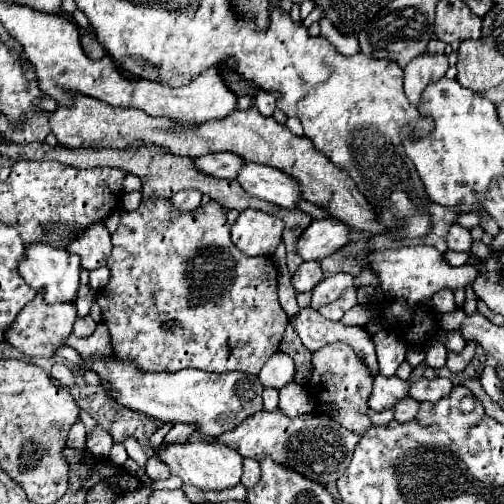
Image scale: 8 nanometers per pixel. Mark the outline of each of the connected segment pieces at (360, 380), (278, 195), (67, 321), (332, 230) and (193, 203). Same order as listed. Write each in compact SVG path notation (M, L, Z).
M329 343L313 351L311 363L313 363L313 371L305 389L309 391L315 403L315 409L323 411L329 419L341 423L349 431L357 431L357 435L363 435L371 427L371 419L367 411L369 411L369 395L373 387L373 377L369 369L355 355L355 351L345 343Z
M245 163L239 171L237 181L249 195L265 199L285 209L297 209L297 203L303 199L301 183L285 175L283 171L277 171L275 167Z
M37 295L17 315L17 319L11 325L9 335L5 339L7 339L7 343L11 343L15 349L19 349L27 357L53 357L55 351L59 347L65 347L67 339L73 335L75 319L77 319L77 311L75 311L73 303L61 303L61 305L51 307L41 299L41 295Z
M329 217L313 221L295 241L295 251L303 257L303 261L319 261L347 243L349 237L345 223Z
M179 191L177 195L171 197L171 203L173 203L173 209L189 213L189 211L193 211L193 209L199 207L201 193L199 191Z

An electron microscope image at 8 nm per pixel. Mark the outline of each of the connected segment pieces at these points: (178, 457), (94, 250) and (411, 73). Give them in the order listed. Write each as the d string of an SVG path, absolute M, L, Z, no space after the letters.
M197 441L197 443L169 445L159 453L159 459L163 463L167 463L171 473L181 477L183 483L189 483L201 491L231 489L231 487L239 485L241 473L243 473L243 457L235 449L231 449L227 445L219 445L219 443Z
M93 223L93 227L85 229L81 237L67 245L67 251L77 253L81 257L83 269L99 269L107 265L111 251L111 235L103 223Z
M423 53L415 57L409 67L405 67L405 95L409 101L413 101L415 107L419 107L423 91L429 83L435 83L447 73L447 57L445 53L441 55L429 55Z

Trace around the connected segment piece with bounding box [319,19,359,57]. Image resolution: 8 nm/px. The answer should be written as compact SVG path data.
M321 19L319 27L321 27L321 37L325 37L343 57L353 57L359 53L359 43L357 43L355 35L337 33L329 19Z

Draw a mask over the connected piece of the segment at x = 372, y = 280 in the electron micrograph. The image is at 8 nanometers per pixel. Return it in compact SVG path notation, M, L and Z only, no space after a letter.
M367 267L362 268L360 274L357 276L357 283L361 286L373 285L374 287L379 287L379 280L377 276Z

